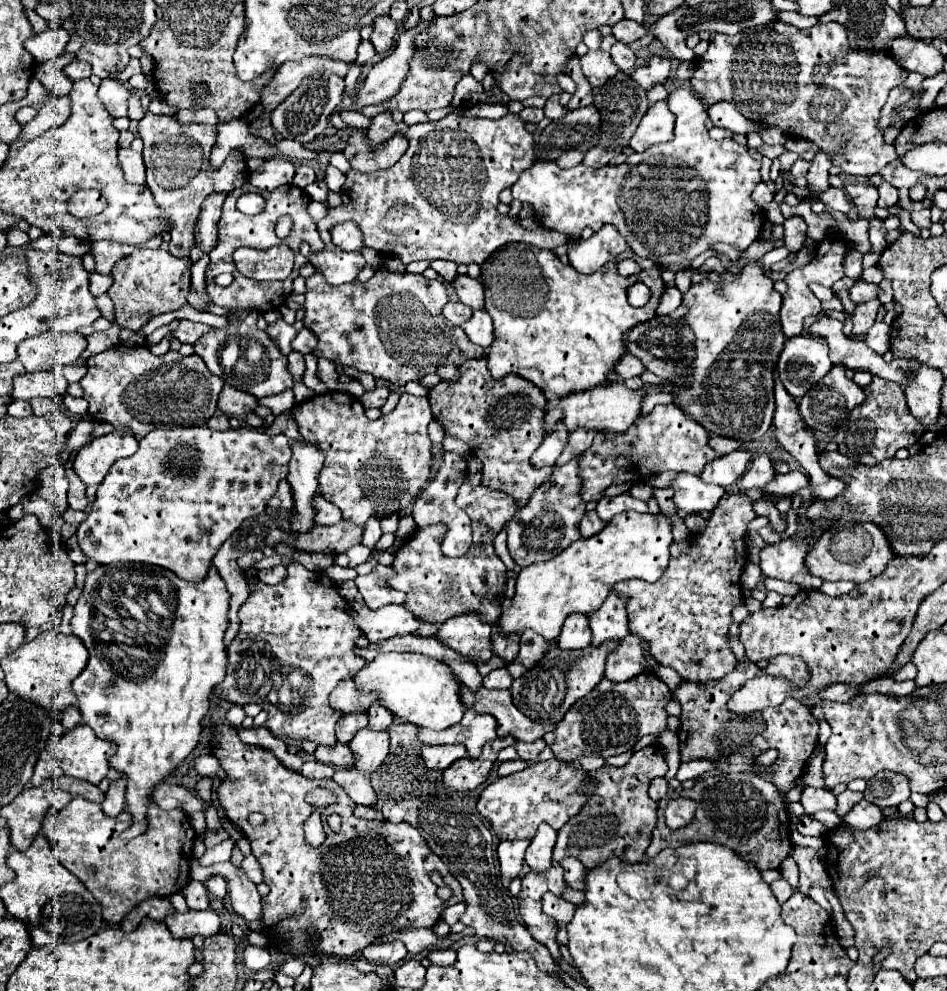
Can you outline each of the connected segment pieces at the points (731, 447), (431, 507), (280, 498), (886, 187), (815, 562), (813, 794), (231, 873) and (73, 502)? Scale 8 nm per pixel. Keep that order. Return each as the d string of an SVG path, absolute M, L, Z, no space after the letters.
M716 435L710 437L708 445L710 445L714 451L718 451L720 455L732 453L732 451L736 451L736 449L740 447L740 443L738 443L736 439L730 439L730 437L716 437Z
M444 453L442 467L438 469L436 477L428 483L424 493L414 501L412 517L418 527L430 527L430 525L446 525L446 535L442 541L442 553L446 557L462 557L470 545L472 545L472 529L470 529L470 517L454 503L454 497L458 493L458 487L464 483L466 475L466 461L464 457L456 453Z
M286 479L280 481L276 495L268 501L270 509L292 509L294 507L294 495L292 495L292 487L288 485Z
M882 183L878 187L880 199L878 199L878 207L892 207L898 203L898 189L892 187L890 183Z
M846 523L838 529L826 531L810 549L806 557L806 565L812 575L824 579L824 581L854 581L854 583L866 583L878 573L886 569L890 559L894 559L896 553L884 533L884 529L876 523Z
M804 787L800 803L804 805L804 811L814 815L820 809L836 809L836 797L828 789L816 789L816 787Z
M232 861L212 865L208 869L212 875L222 875L228 881L229 896L233 911L246 921L260 919L262 913L262 903L260 903L260 893L256 889L256 883L248 879L242 867L236 867Z
M72 467L66 469L66 477L70 481L70 489L68 489L68 505L72 509L84 511L88 507L88 497L86 497L86 485L80 481L80 477L76 475L76 471Z

